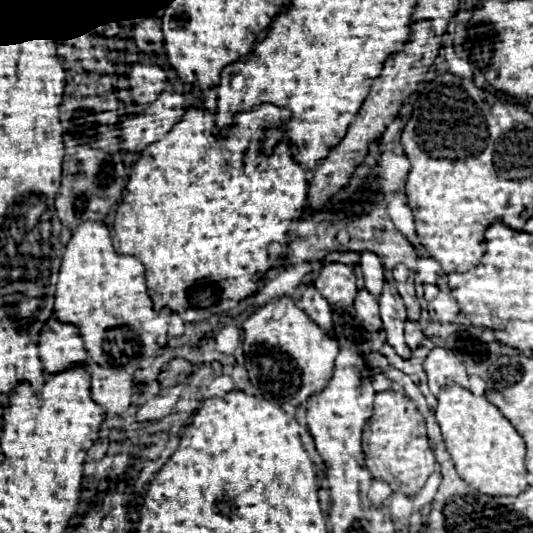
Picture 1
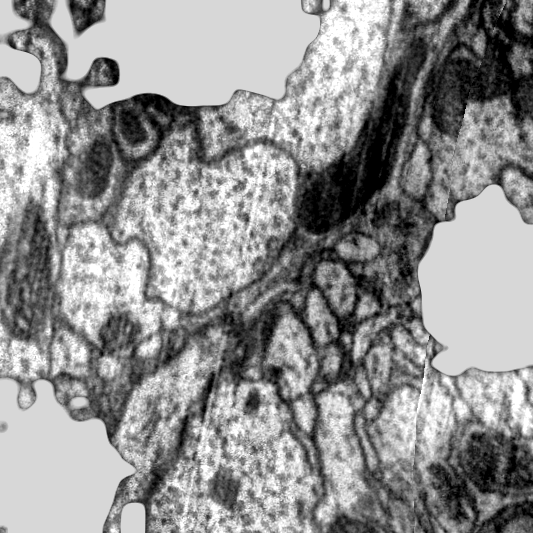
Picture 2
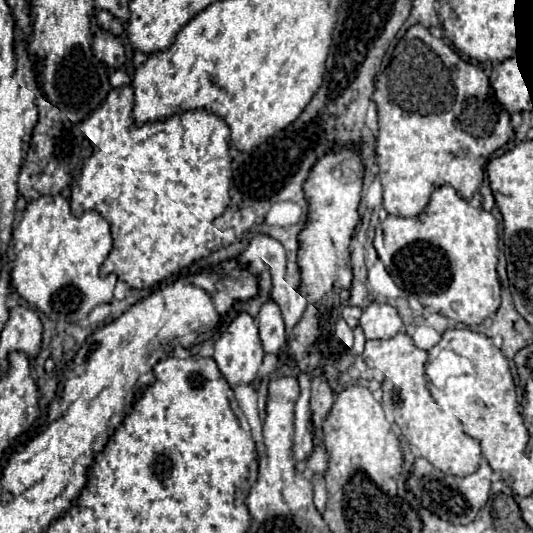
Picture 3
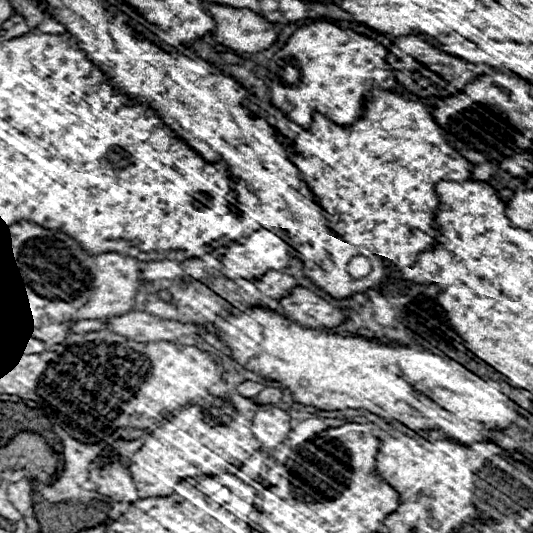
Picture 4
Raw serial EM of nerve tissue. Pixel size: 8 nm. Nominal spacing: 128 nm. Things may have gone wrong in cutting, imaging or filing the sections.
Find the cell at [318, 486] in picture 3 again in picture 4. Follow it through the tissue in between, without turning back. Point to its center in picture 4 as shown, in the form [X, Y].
[83, 326]

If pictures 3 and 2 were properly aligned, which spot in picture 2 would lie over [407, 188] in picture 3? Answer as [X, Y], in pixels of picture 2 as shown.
[478, 173]

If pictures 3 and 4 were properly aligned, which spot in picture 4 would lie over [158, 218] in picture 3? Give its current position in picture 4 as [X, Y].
[370, 176]

